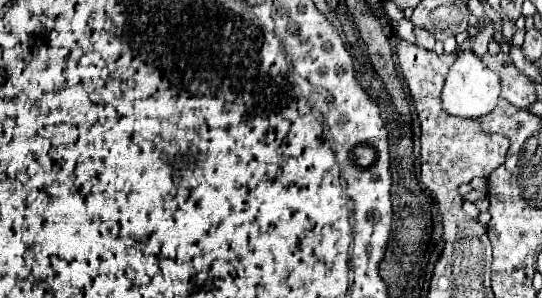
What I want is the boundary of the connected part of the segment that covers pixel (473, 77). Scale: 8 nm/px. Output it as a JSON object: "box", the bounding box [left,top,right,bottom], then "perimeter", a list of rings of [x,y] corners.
{"box":[440,49,500,117],"perimeter":[[[466,49],[458,55],[454,65],[450,67],[440,97],[442,97],[444,111],[450,115],[484,117],[496,107],[496,101],[500,97],[500,77],[494,71],[490,71],[474,51]]]}

